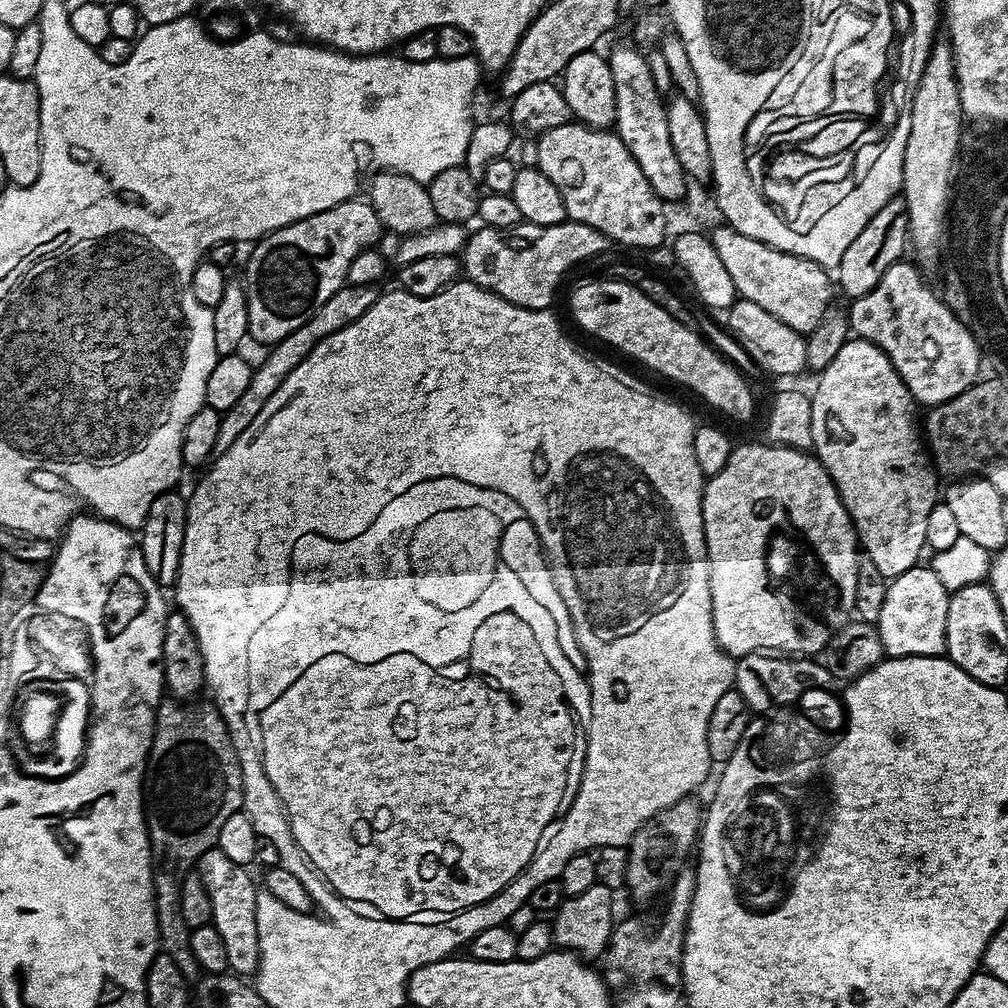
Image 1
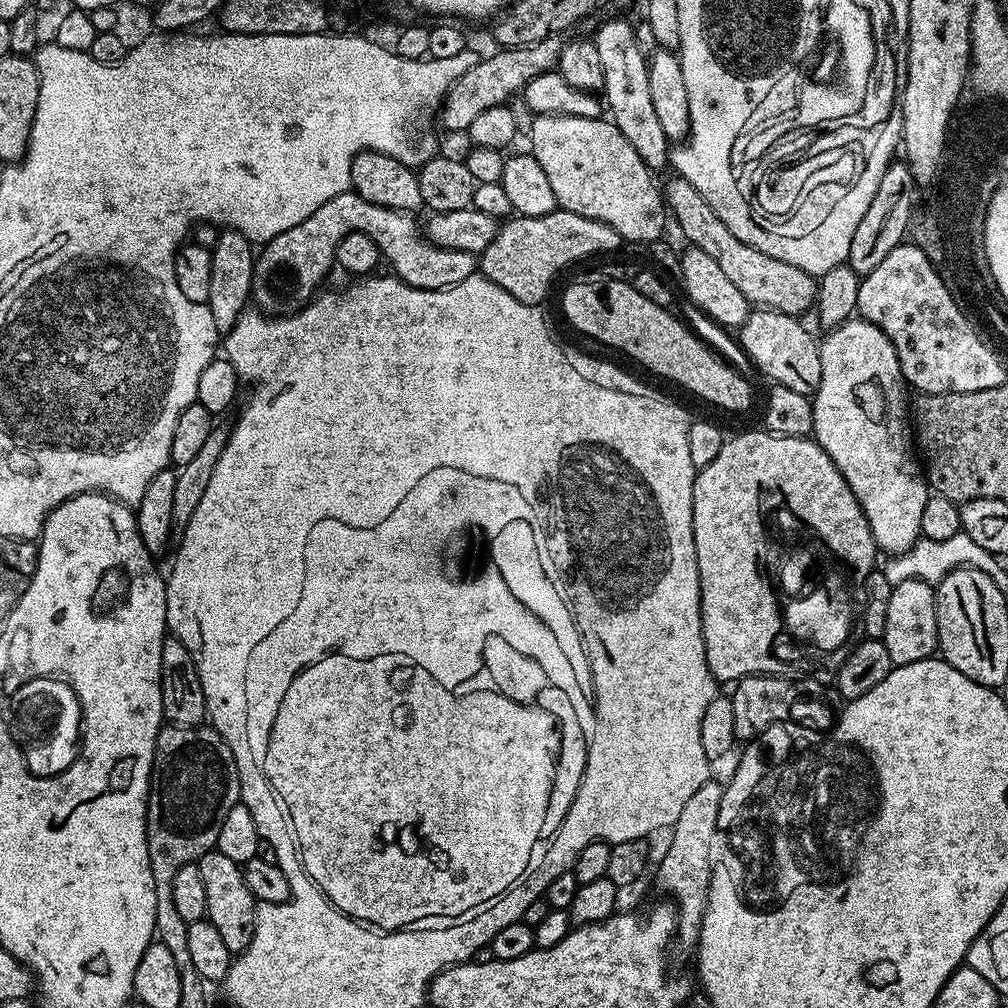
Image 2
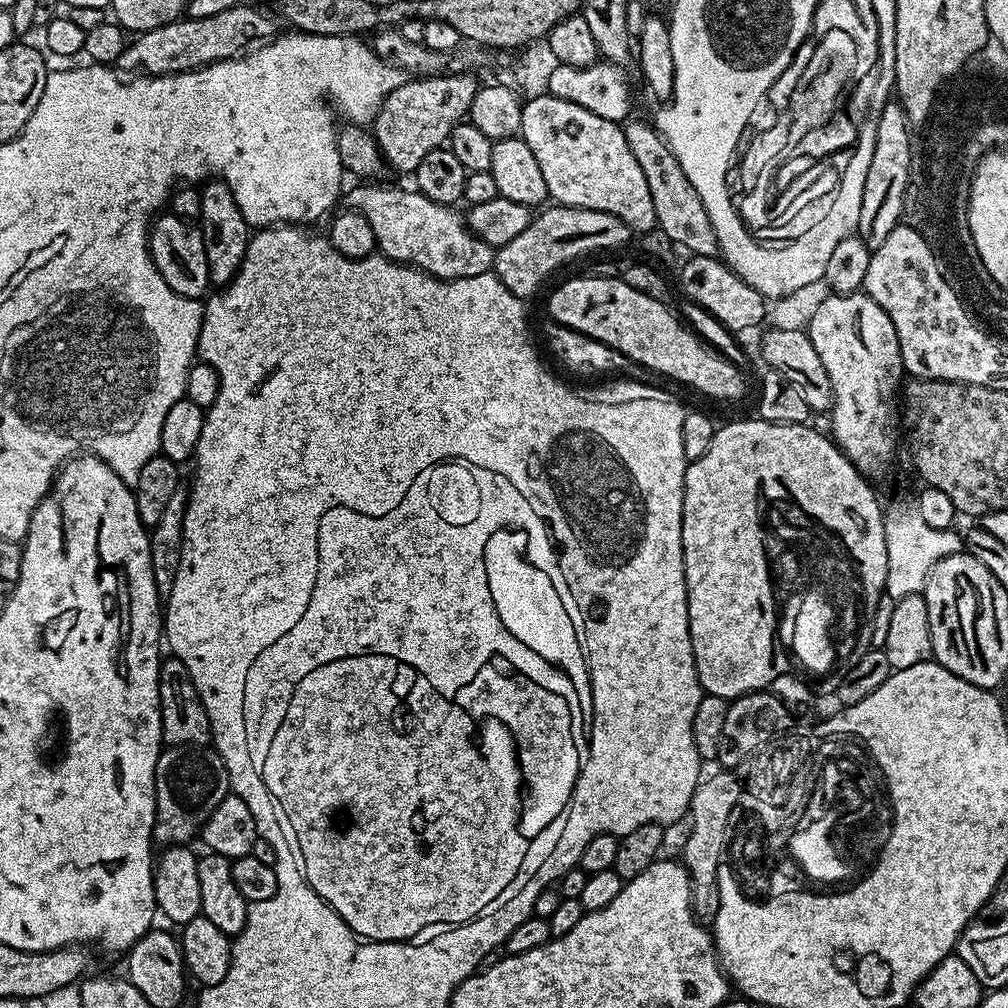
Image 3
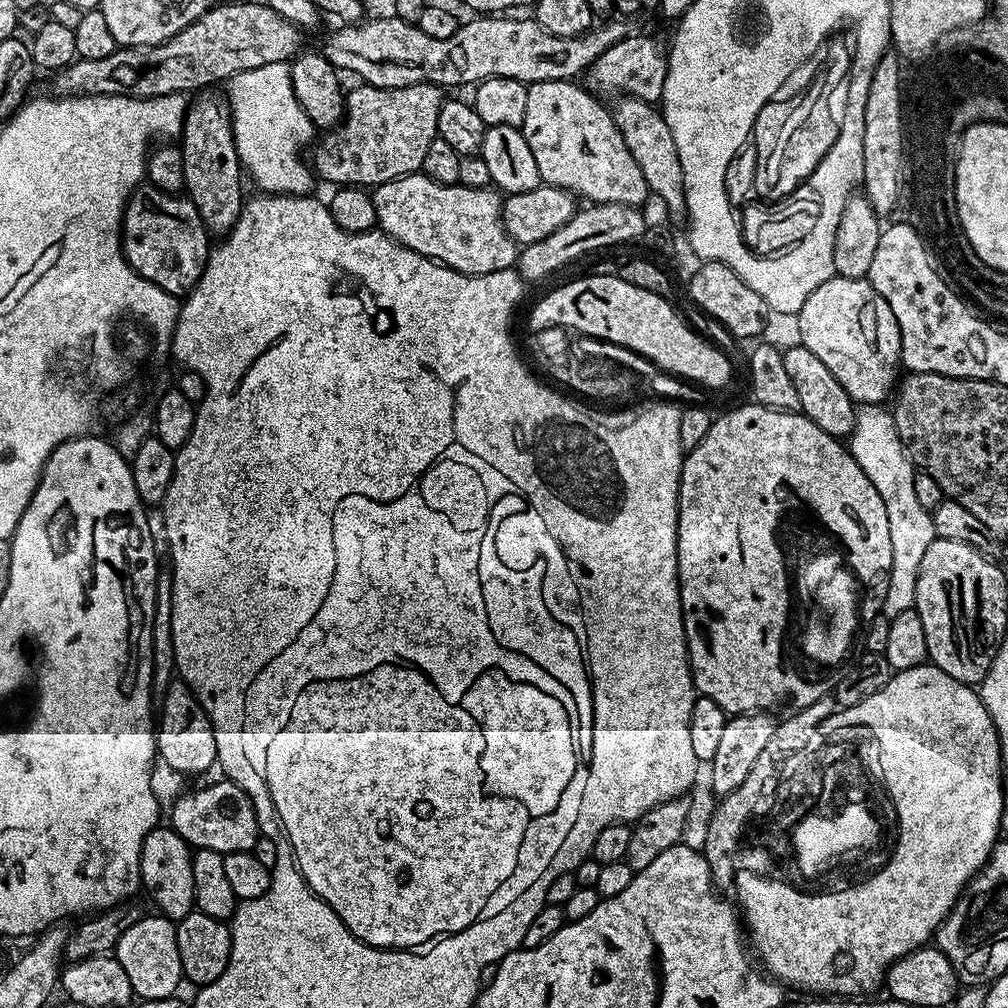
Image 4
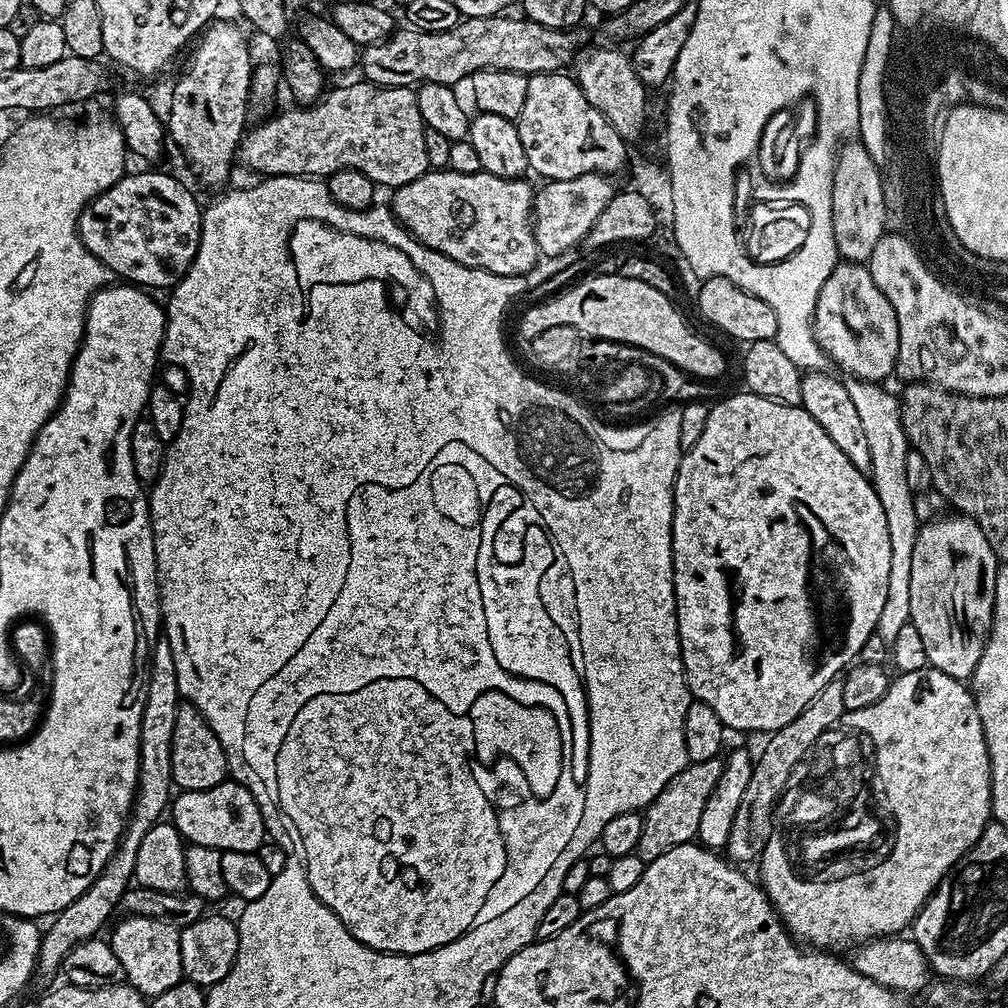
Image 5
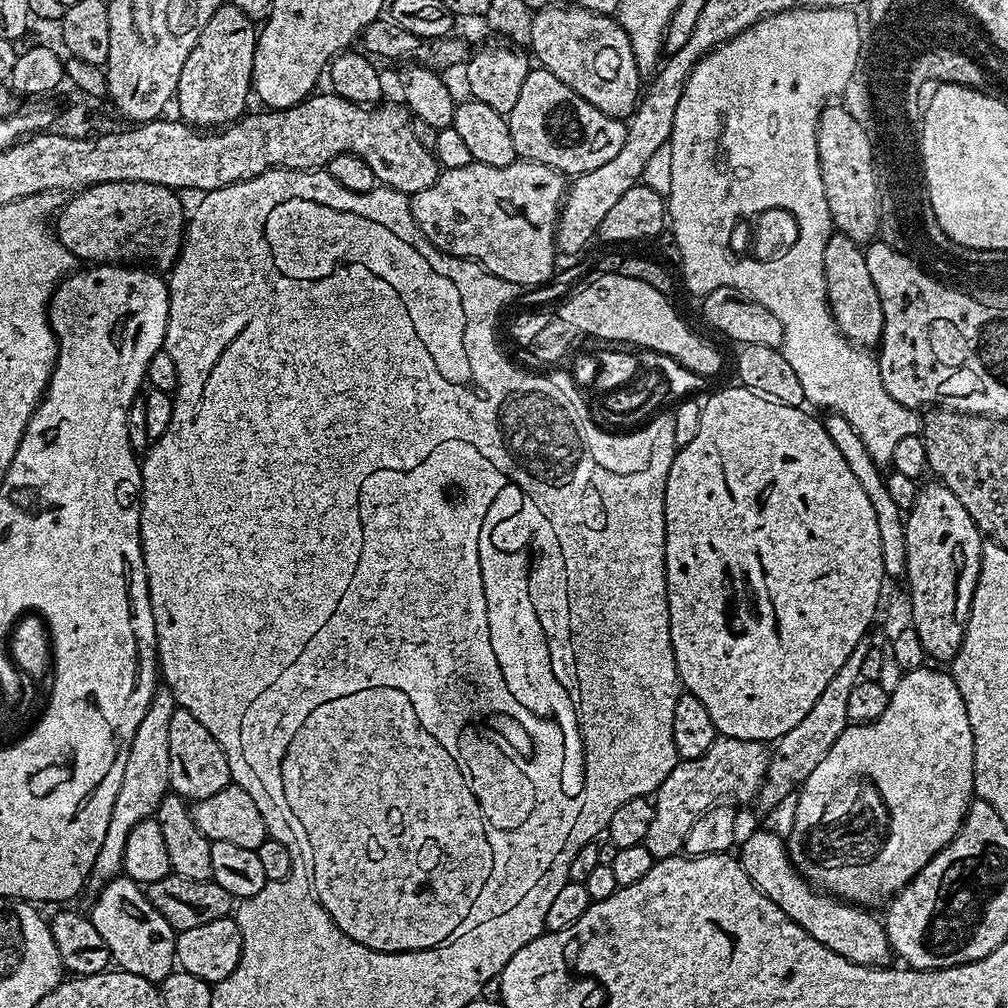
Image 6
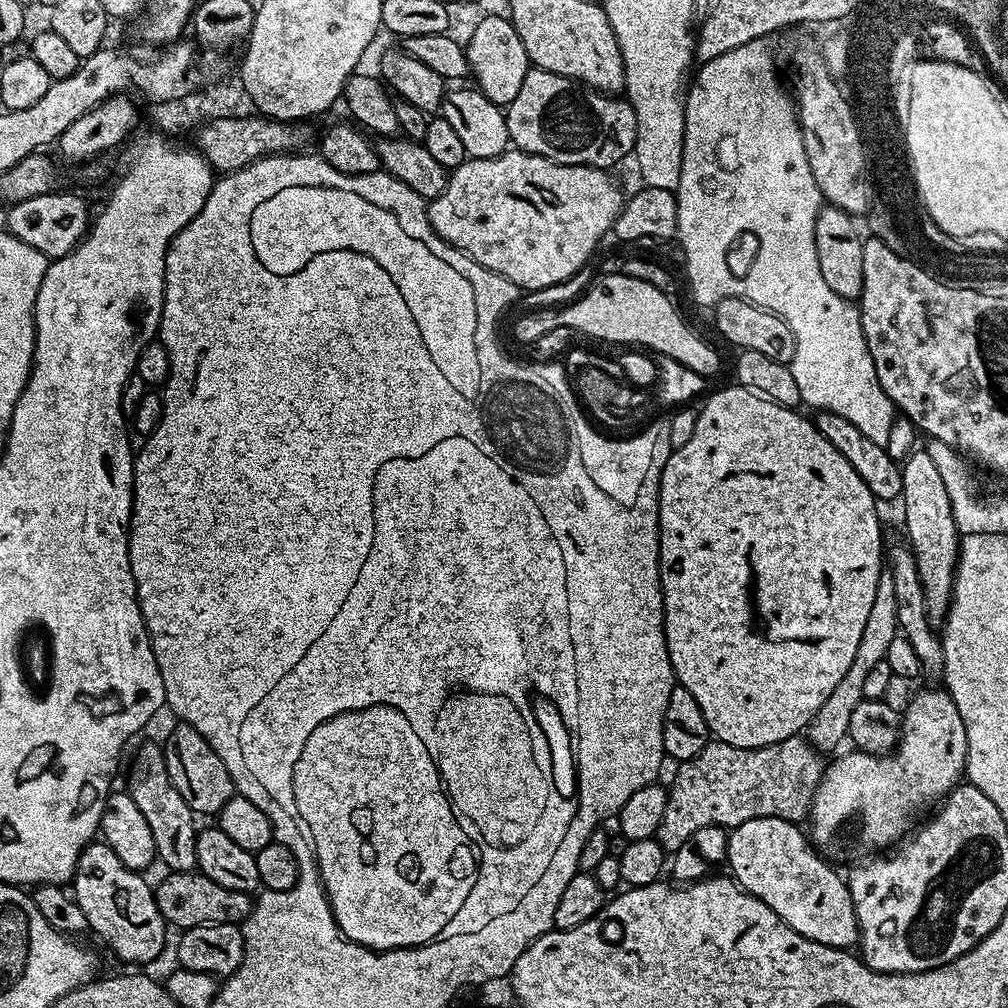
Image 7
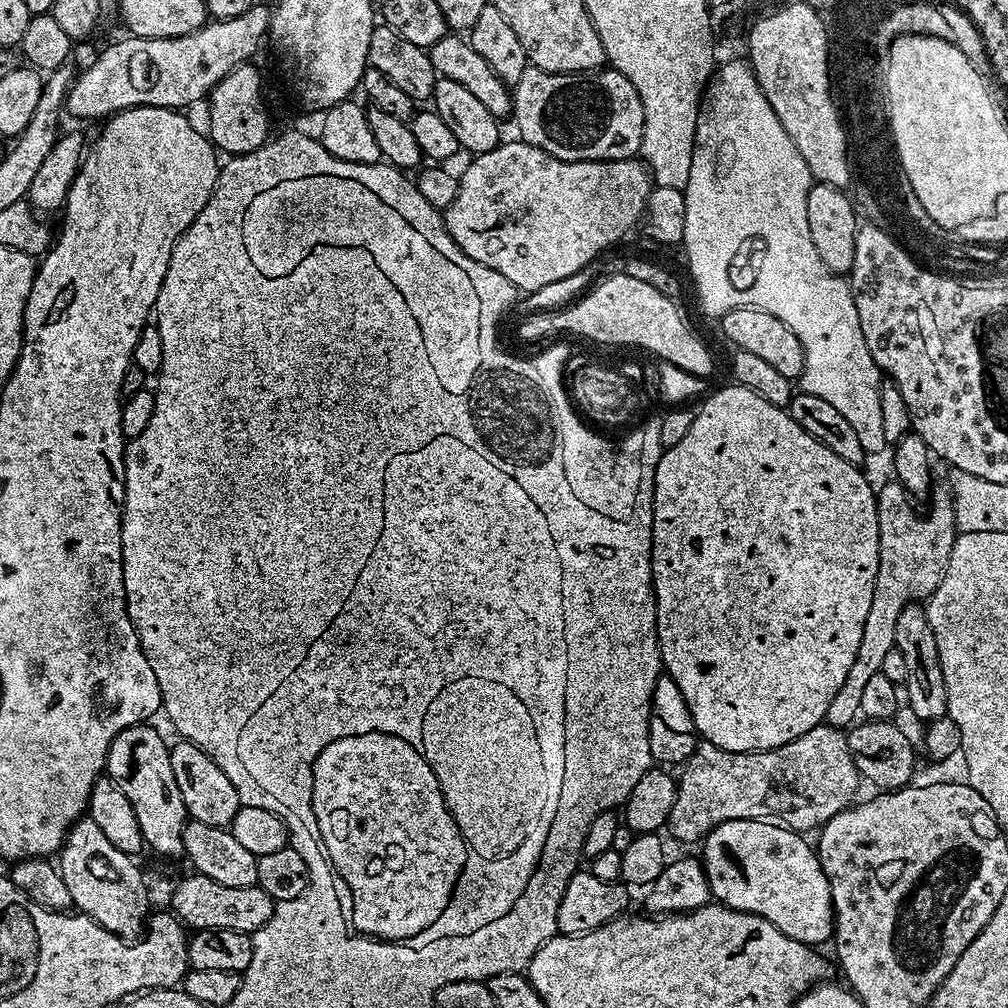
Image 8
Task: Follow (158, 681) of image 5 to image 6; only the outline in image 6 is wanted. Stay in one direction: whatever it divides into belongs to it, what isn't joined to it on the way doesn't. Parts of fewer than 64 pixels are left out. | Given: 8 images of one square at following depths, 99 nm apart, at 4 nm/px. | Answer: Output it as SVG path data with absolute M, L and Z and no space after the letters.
M157 687L156 693L150 698L150 706L146 706L146 714L142 714L142 722L138 722L138 730L134 730L134 742L130 742L126 770L122 773L122 786L118 786L118 798L114 798L114 806L110 810L110 826L106 826L106 838L102 838L102 846L94 858L92 874L88 877L89 889L99 890L121 875L130 830L134 830L138 822L153 819L162 798L169 795L170 718L177 706L169 688Z

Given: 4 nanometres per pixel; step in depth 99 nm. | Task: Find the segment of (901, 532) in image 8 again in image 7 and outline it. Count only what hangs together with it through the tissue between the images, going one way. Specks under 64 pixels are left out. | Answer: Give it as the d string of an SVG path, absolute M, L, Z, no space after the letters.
M891 571L880 573L880 581L874 590L874 606L870 606L870 615L866 618L866 630L862 630L862 642L858 642L858 654L854 654L854 662L850 662L850 670L842 677L842 682L834 686L830 698L822 702L818 714L814 714L812 723L806 729L806 739L817 752L821 754L835 753L840 743L848 740L850 730L850 717L858 707L858 702L864 699L863 687L866 674L878 662L884 660L886 650L890 650L890 642L898 635L896 623L898 622L898 606L894 603L894 578Z

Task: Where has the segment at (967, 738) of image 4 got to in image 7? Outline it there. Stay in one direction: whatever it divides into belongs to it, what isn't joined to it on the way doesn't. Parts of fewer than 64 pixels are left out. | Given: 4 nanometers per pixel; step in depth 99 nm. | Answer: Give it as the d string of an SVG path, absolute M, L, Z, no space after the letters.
M920 690L915 693L909 708L902 715L900 742L891 754L876 755L859 750L848 750L845 756L837 755L835 757L837 760L833 764L831 761L825 767L824 776L814 794L810 809L810 821L812 820L810 836L813 841L824 840L830 828L836 828L836 822L844 820L844 816L849 816L851 812L860 812L860 816L864 816L864 832L868 832L868 836L874 841L878 850L891 849L897 841L913 831L917 823L916 815L923 808L931 809L961 783L965 775L964 763L968 753L966 726L962 726L962 714L958 714L958 706L954 706L954 698L950 698L947 690L939 691Z

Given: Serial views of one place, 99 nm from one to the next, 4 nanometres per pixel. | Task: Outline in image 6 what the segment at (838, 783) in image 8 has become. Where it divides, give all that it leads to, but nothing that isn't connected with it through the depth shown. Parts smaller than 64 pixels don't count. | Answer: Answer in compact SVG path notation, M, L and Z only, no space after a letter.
M717 735L706 754L677 762L654 793L654 822L650 822L650 831L644 839L646 850L656 860L677 855L683 849L686 834L690 834L690 826L698 822L707 808L728 798L731 792L740 800L755 801L768 775L769 759L767 743Z

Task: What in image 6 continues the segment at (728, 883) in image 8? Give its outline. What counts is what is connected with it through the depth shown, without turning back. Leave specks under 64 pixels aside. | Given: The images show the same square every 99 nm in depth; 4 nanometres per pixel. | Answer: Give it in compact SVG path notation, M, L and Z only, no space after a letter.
M752 832L742 844L743 840L739 845L738 859L754 886L758 886L758 890L762 890L762 894L766 894L766 898L778 905L791 920L798 922L810 938L822 942L822 946L834 950L834 954L842 954L842 958L855 964L882 968L893 963L894 953L881 917L871 916L867 907L833 898L813 887L793 868L788 844L781 833L779 836L776 832Z

